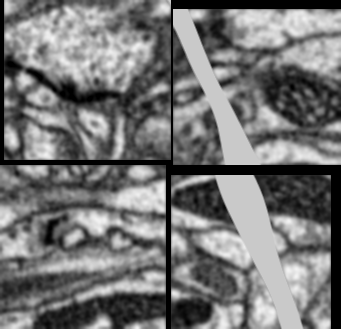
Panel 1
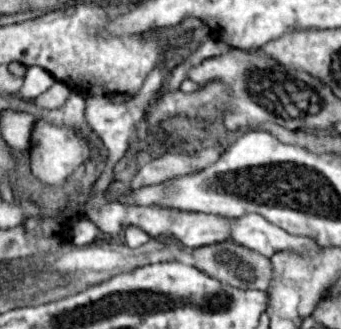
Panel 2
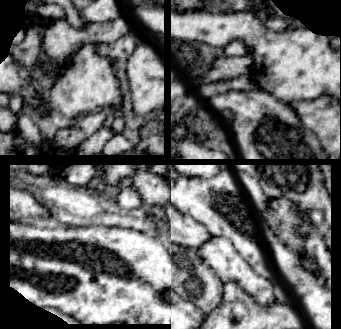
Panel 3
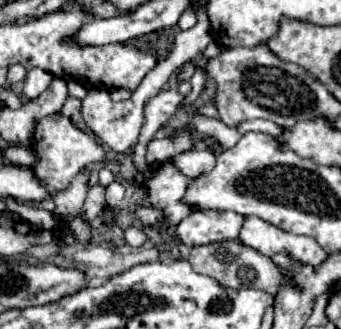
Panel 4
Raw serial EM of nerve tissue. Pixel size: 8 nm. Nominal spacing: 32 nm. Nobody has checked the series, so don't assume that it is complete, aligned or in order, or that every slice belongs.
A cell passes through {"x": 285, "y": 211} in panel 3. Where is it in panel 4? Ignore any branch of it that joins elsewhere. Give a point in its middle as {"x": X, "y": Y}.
{"x": 319, "y": 140}

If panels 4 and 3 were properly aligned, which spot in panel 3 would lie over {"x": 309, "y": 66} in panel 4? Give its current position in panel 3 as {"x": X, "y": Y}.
{"x": 325, "y": 141}

